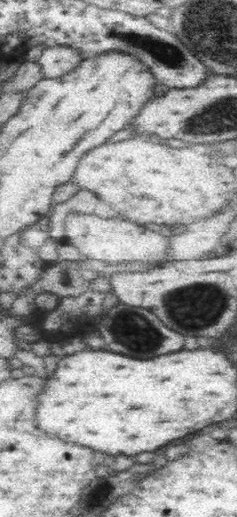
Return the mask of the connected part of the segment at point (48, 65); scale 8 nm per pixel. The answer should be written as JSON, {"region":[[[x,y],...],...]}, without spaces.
{"region":[[[58,46],[41,48],[38,64],[44,79],[55,79],[69,73],[83,61],[75,48]]]}

